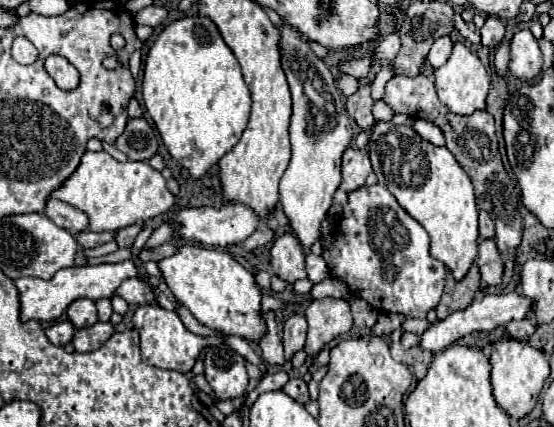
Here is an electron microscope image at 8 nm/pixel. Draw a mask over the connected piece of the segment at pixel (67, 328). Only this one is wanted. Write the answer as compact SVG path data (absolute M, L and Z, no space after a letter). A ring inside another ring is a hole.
M69 320L55 322L53 326L49 326L49 328L45 330L47 338L49 338L55 346L65 346L67 342L71 342L73 332L75 332L75 326L73 326Z

